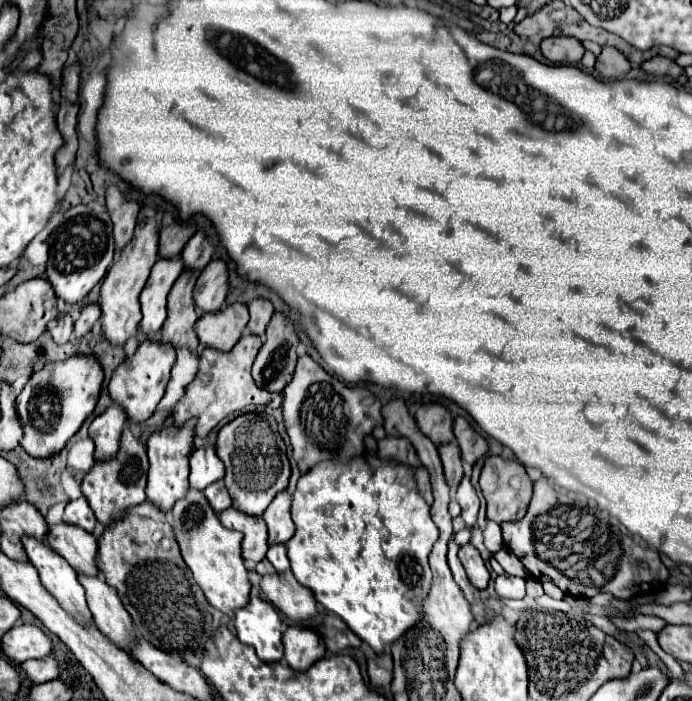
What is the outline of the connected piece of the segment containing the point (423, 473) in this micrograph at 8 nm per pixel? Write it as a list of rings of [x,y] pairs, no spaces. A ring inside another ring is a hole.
[[[426,468],[416,470],[416,482],[418,482],[420,494],[424,496],[424,500],[426,500],[428,504],[432,504],[434,498],[432,498],[432,488],[430,488],[430,472],[428,472]]]

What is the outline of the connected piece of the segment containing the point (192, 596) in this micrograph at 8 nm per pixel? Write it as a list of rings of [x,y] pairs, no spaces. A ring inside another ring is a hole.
[[[150,500],[130,506],[122,518],[110,522],[102,536],[98,538],[98,556],[96,556],[98,570],[104,574],[104,580],[114,586],[120,594],[120,600],[128,614],[132,616],[132,622],[136,630],[156,648],[160,650],[206,650],[210,644],[210,636],[214,630],[214,620],[210,614],[210,604],[200,590],[200,586],[194,582],[186,562],[180,556],[180,548],[174,542],[174,534],[170,530],[170,524],[166,522],[164,512],[152,504]]]

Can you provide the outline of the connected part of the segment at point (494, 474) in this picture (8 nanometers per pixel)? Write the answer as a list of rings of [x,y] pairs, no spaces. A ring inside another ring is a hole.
[[[488,456],[480,474],[480,488],[486,498],[486,516],[498,524],[506,520],[520,520],[532,498],[532,480],[528,478],[524,466],[518,460],[508,460],[502,456]]]

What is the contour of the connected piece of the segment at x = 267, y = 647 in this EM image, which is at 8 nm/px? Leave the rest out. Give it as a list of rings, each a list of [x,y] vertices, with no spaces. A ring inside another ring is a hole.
[[[252,596],[250,602],[236,612],[234,626],[240,642],[252,646],[260,660],[282,660],[282,620],[270,602]]]

